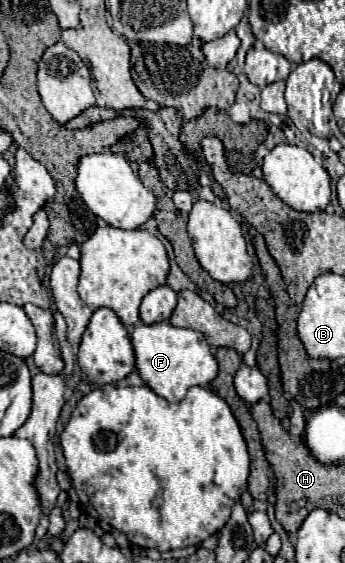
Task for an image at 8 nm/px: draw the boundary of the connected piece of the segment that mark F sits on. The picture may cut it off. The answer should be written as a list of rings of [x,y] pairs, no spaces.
[[[169,322],[137,324],[131,334],[139,376],[147,386],[169,402],[181,402],[189,388],[207,386],[217,376],[217,360],[203,334],[189,328],[177,328]]]

